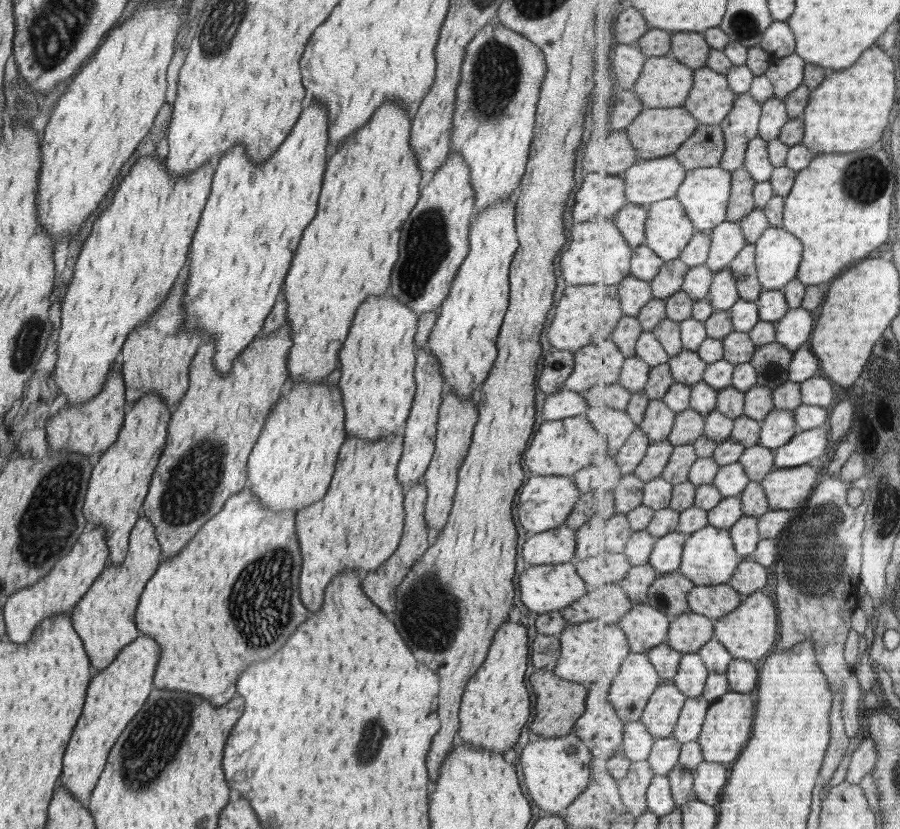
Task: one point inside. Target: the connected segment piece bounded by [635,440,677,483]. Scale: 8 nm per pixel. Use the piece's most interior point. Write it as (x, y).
(660, 454)

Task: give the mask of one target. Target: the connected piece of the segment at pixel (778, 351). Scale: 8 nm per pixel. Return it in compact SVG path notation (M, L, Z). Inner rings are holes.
M782 342L760 346L753 363L760 374L760 385L776 390L792 381L795 352Z

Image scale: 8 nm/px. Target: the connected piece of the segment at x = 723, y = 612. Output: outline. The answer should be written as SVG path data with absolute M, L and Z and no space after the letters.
M730 583L697 585L690 593L690 602L694 611L717 620L740 608L747 597Z

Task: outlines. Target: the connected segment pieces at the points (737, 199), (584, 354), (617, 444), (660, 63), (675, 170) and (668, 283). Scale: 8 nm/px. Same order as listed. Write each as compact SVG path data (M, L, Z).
M746 168L733 173L733 197L729 206L729 220L741 222L759 208L755 193L759 180Z
M613 340L583 346L573 355L574 370L566 378L564 388L580 394L592 386L620 383L624 364L628 360L623 350Z
M612 406L590 407L584 415L590 421L594 431L598 431L601 436L609 435L610 461L620 454L620 451L630 441L630 437L639 428L630 412Z
M673 55L653 56L634 91L652 108L686 106L696 86L696 70Z
M676 155L642 159L626 171L627 193L632 202L645 206L676 198L689 172Z
M684 260L667 261L662 272L651 283L658 298L669 299L677 292L685 290L688 273L693 269Z

